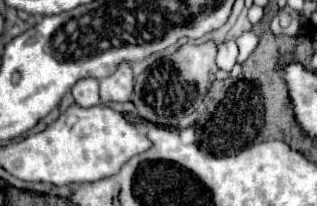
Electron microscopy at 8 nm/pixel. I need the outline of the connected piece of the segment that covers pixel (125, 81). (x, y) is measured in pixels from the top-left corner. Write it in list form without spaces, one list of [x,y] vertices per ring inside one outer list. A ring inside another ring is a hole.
[[[121,63],[113,75],[101,79],[101,101],[113,103],[113,101],[129,101],[133,95],[133,69],[131,63]]]

